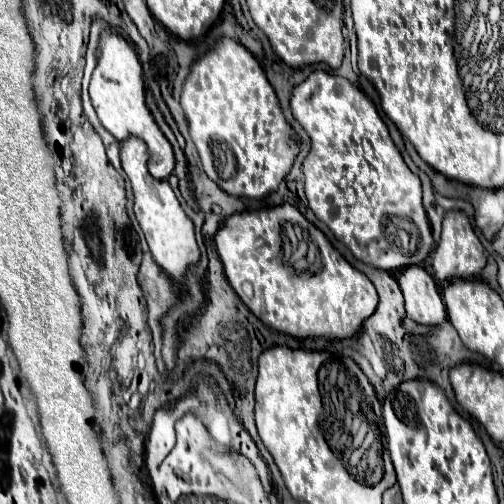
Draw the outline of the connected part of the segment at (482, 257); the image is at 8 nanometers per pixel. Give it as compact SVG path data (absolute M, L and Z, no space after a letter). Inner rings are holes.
M450 210L444 214L442 222L442 238L438 248L432 254L432 266L436 272L436 278L448 280L448 278L474 278L480 274L480 270L486 266L486 252L480 244L478 236L472 230L472 224L468 216L460 210Z

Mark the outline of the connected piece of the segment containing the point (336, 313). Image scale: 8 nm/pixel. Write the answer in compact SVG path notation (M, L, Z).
M290 204L232 214L216 232L214 242L224 264L224 274L236 294L254 316L278 332L290 334L294 338L352 338L360 332L362 322L376 310L378 292L370 280L352 268L344 256L328 242L328 238L314 224L310 224L298 212L298 208Z

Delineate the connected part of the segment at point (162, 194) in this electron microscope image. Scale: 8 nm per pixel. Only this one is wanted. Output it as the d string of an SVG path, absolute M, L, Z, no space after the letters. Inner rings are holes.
M128 136L122 142L120 148L120 160L122 160L122 168L130 178L132 190L134 190L134 214L140 222L140 228L146 236L146 242L150 246L152 258L156 260L156 264L174 280L182 282L184 280L184 272L190 264L196 264L200 258L200 250L194 238L194 224L192 220L186 216L186 212L182 210L174 190L170 188L168 180L156 180L152 178L152 174L146 168L148 162L148 150L146 144L136 138L136 136Z

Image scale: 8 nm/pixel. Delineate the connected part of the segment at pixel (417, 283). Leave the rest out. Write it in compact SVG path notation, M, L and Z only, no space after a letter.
M408 266L398 284L406 300L406 314L424 326L440 326L446 320L446 306L434 278L422 266Z

